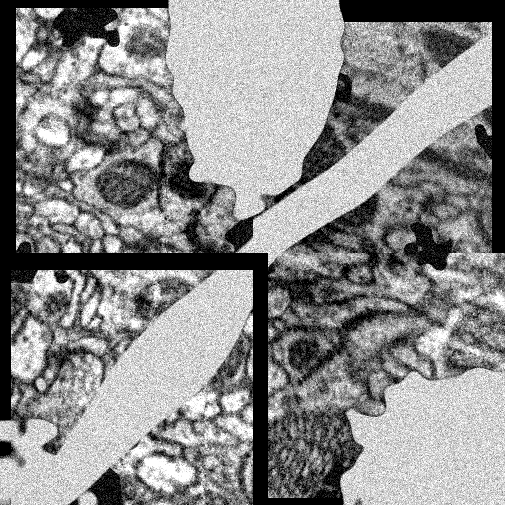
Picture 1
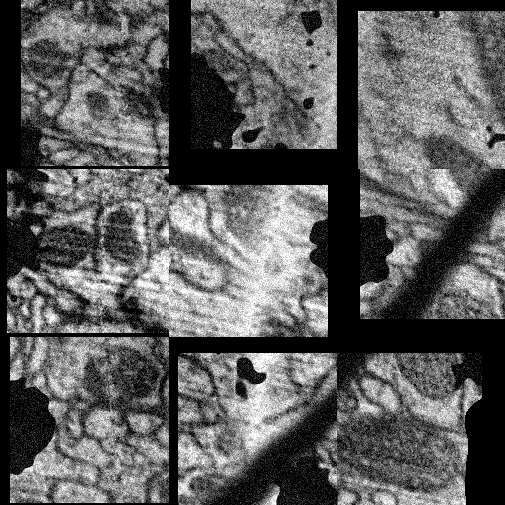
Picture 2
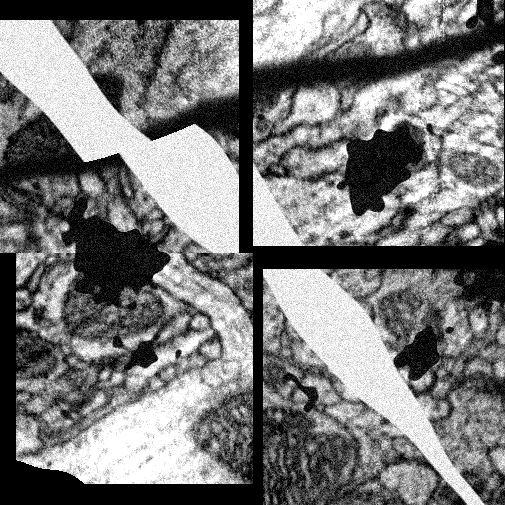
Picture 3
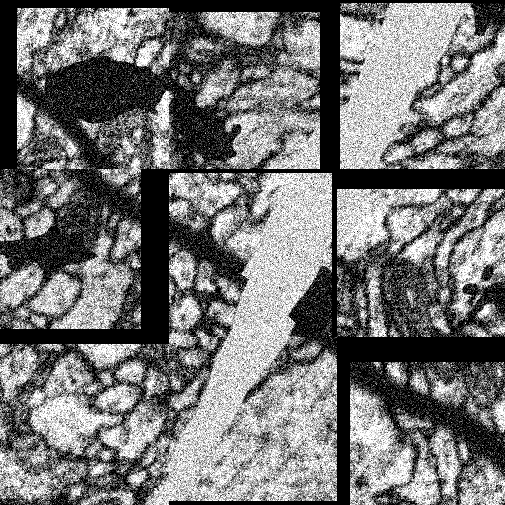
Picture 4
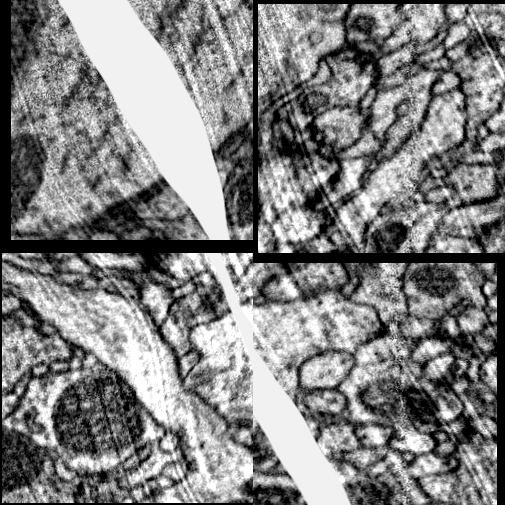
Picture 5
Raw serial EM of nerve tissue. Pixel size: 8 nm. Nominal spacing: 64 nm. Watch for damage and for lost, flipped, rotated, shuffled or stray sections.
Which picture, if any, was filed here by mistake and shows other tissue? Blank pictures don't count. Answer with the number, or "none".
4

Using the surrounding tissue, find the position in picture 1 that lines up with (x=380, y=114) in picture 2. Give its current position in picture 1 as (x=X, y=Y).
(x=410, y=30)

